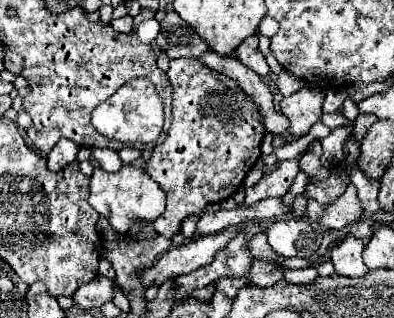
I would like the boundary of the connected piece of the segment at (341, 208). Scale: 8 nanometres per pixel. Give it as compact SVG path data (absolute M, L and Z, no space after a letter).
M348 184L346 192L332 204L328 204L320 216L320 224L326 228L344 228L356 220L360 220L364 216L362 204L356 196L356 188L352 184Z

